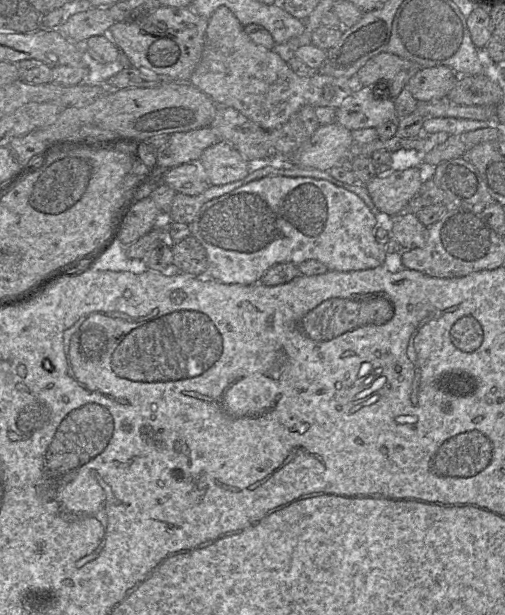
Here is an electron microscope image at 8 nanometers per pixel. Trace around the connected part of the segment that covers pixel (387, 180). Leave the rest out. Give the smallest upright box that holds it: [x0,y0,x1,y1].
[365,167,425,217]

